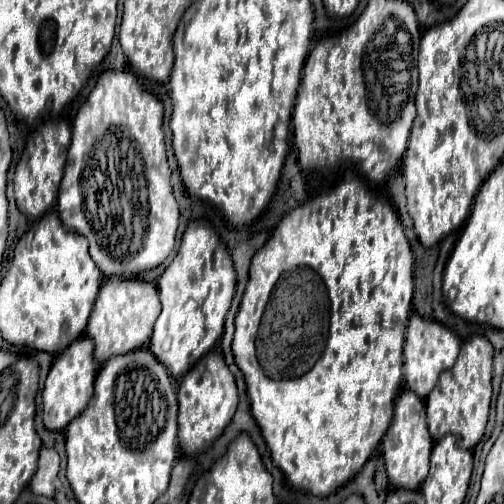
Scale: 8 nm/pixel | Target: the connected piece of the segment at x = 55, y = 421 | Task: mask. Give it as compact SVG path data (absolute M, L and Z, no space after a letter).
M83 336L55 358L43 388L43 424L47 430L63 432L67 424L75 416L79 416L79 412L83 412L83 408L89 404L93 396L95 376L99 370L99 364L93 358L93 350L93 340L89 336Z

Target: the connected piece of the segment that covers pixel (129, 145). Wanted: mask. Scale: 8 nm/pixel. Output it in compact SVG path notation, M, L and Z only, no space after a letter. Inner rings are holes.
M129 70L103 72L75 116L57 210L67 228L87 238L89 254L105 278L137 278L161 266L175 248L179 206L171 190L171 170L163 138L163 104L157 96L145 92Z

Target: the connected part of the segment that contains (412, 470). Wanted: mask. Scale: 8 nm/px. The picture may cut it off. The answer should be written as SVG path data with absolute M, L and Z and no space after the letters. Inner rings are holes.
M405 390L395 402L393 422L387 430L387 434L383 436L385 468L387 468L389 482L395 488L415 490L423 484L423 480L429 472L429 454L433 448L433 440L431 440L431 434L427 432L427 420L423 416L423 408L425 408L425 402L419 396L415 396L415 392Z

